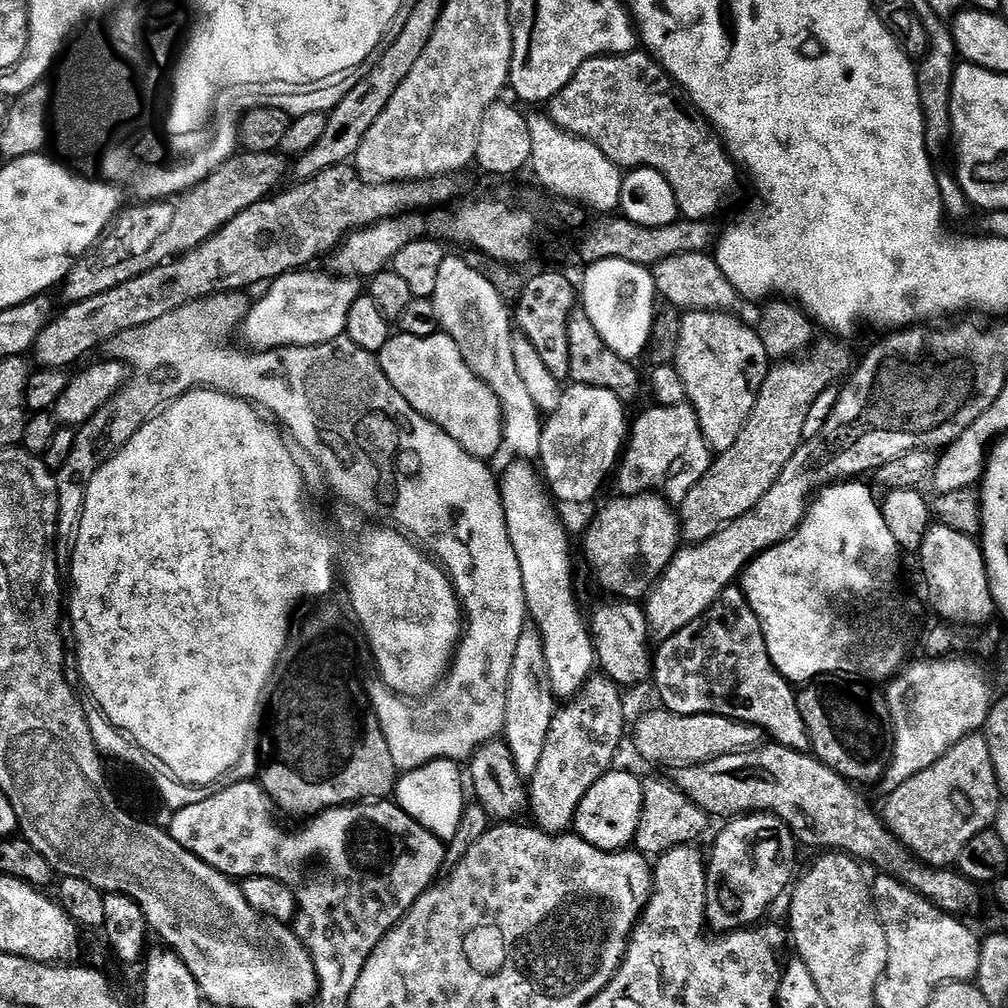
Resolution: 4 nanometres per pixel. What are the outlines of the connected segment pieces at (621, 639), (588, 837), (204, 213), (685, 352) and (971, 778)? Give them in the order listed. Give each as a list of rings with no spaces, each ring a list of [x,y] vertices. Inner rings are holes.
[[[636,602],[615,603],[598,609],[592,620],[590,616],[590,631],[599,671],[613,684],[627,690],[653,675],[654,648],[648,645],[650,629],[647,611]]]
[[[609,770],[582,798],[574,821],[575,835],[603,852],[627,849],[635,841],[639,818],[643,810],[644,784],[632,772]]]
[[[241,151],[193,190],[181,193],[177,200],[168,200],[165,204],[144,202],[138,206],[141,208],[125,207],[94,247],[68,271],[62,285],[63,303],[77,304],[86,302],[86,298],[106,294],[106,290],[114,290],[114,286],[122,286],[122,282],[130,282],[159,264],[177,259],[191,248],[199,248],[202,242],[226,226],[230,218],[238,218],[242,210],[250,210],[250,206],[273,195],[285,183],[284,175],[290,172],[287,162],[283,155],[275,152]]]
[[[684,312],[674,366],[684,383],[683,395],[698,414],[708,447],[719,454],[730,450],[754,410],[758,390],[770,371],[766,349],[755,327],[747,328],[732,314]]]
[[[983,734],[962,738],[934,766],[902,782],[887,799],[882,811],[883,823],[917,861],[933,868],[955,865],[962,846],[974,834],[987,832],[995,825],[996,811],[1002,803],[986,738]]]

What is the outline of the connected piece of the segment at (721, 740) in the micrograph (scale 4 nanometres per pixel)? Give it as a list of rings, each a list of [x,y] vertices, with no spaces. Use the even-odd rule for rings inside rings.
[[[665,708],[657,709],[644,713],[630,732],[635,752],[646,760],[671,766],[705,764],[708,760],[751,749],[757,743],[758,732],[751,724],[710,714],[683,716]]]

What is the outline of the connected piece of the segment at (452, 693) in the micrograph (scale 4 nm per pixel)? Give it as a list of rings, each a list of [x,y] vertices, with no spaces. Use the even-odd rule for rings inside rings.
[[[217,294],[211,298],[194,300],[191,304],[182,306],[178,310],[174,310],[146,326],[135,328],[129,332],[124,332],[121,336],[117,336],[110,344],[110,349],[112,348],[111,355],[121,362],[127,362],[132,368],[141,365],[144,369],[153,368],[155,365],[175,360],[178,371],[189,381],[201,381],[203,383],[212,383],[220,388],[228,388],[228,391],[232,391],[237,398],[256,396],[257,400],[271,405],[277,412],[280,412],[280,416],[284,416],[284,420],[288,422],[288,425],[292,425],[292,428],[295,428],[296,436],[303,441],[303,444],[323,450],[335,461],[344,460],[348,463],[347,471],[349,473],[353,472],[356,476],[338,474],[336,482],[337,486],[345,494],[350,494],[351,492],[366,494],[366,486],[377,488],[379,484],[392,484],[392,488],[396,488],[396,516],[400,516],[400,520],[404,520],[404,524],[408,524],[408,528],[412,528],[412,532],[416,532],[416,536],[424,536],[424,540],[428,540],[428,544],[432,544],[432,548],[436,548],[436,552],[440,552],[440,556],[444,556],[444,560],[448,560],[446,566],[448,578],[452,582],[452,587],[456,589],[456,595],[463,611],[466,613],[466,635],[461,639],[456,649],[456,655],[450,665],[450,671],[447,673],[443,683],[439,685],[437,691],[431,693],[423,702],[417,703],[420,704],[417,708],[407,708],[404,705],[407,703],[404,702],[396,702],[400,704],[389,706],[388,717],[385,715],[382,723],[386,734],[386,742],[390,746],[390,758],[394,758],[394,766],[401,773],[421,768],[423,764],[429,764],[435,760],[471,761],[474,753],[482,745],[489,744],[491,740],[497,739],[504,731],[504,723],[506,722],[506,690],[510,682],[510,670],[514,666],[514,650],[518,650],[518,638],[522,638],[522,630],[526,626],[526,617],[528,616],[528,607],[524,601],[524,587],[522,586],[522,566],[518,566],[518,554],[514,554],[514,546],[510,542],[510,534],[506,526],[497,477],[492,477],[492,472],[488,469],[489,465],[485,461],[480,460],[476,456],[471,456],[466,450],[462,450],[462,446],[458,446],[458,442],[454,442],[454,438],[450,438],[450,434],[446,434],[434,422],[430,422],[425,416],[418,414],[414,410],[414,406],[410,406],[410,402],[406,402],[406,398],[402,398],[402,394],[398,394],[398,390],[394,390],[394,386],[390,386],[390,378],[386,378],[379,359],[373,353],[362,350],[362,346],[354,346],[354,342],[348,339],[347,335],[339,336],[337,340],[331,340],[325,344],[315,344],[309,348],[270,348],[267,350],[239,352],[236,348],[227,348],[226,345],[220,344],[235,328],[237,331],[241,327],[242,321],[246,316],[246,308],[245,306],[243,307],[244,300],[242,297],[243,295],[240,294]]]

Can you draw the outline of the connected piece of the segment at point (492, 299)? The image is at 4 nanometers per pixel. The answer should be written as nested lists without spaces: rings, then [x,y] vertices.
[[[452,254],[445,255],[442,270],[438,270],[434,299],[443,335],[456,343],[458,350],[462,350],[462,358],[466,358],[466,366],[470,366],[470,370],[474,370],[474,374],[482,378],[498,398],[504,415],[503,451],[508,451],[520,462],[535,461],[542,442],[542,413],[530,398],[514,363],[514,320],[509,305],[505,304],[498,290],[482,278],[482,274],[470,270],[467,259],[460,257],[459,260]]]

